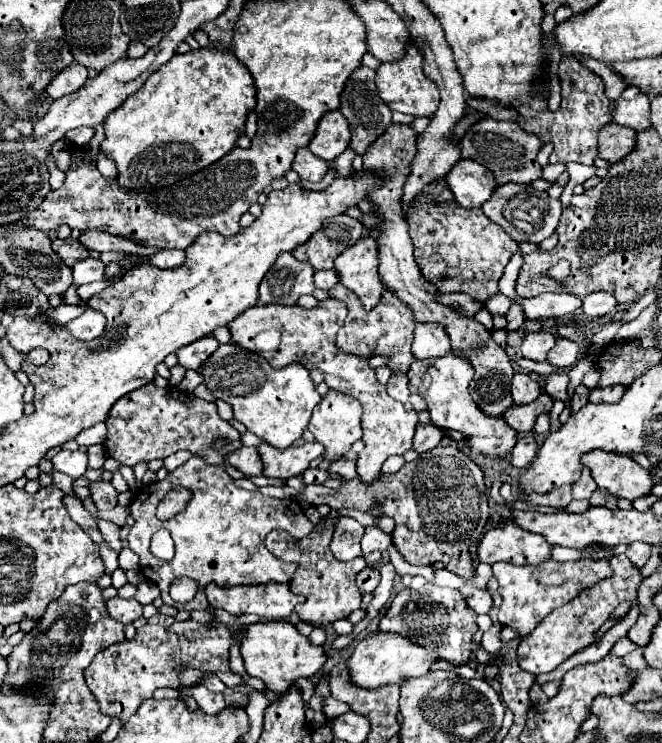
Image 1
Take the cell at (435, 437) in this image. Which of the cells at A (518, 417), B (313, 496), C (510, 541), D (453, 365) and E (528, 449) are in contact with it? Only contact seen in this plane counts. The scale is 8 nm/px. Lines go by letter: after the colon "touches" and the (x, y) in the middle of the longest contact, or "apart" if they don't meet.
A: apart
B: touches (430, 450)
C: apart
D: touches (437, 426)
E: apart

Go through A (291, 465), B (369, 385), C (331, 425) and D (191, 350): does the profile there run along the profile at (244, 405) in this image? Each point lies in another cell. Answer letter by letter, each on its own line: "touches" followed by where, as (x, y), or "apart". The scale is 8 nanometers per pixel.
A: touches (276, 447)
B: touches (285, 365)
C: touches (312, 412)
D: touches (207, 358)

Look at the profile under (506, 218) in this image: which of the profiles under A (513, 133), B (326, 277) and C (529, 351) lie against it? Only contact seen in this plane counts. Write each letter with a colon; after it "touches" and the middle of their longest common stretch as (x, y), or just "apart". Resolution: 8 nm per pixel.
A: touches (514, 182)
B: apart
C: apart

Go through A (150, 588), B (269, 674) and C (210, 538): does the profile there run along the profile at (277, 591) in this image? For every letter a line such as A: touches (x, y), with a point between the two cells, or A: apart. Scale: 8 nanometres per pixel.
A: apart
B: touches (276, 619)
C: touches (237, 585)

